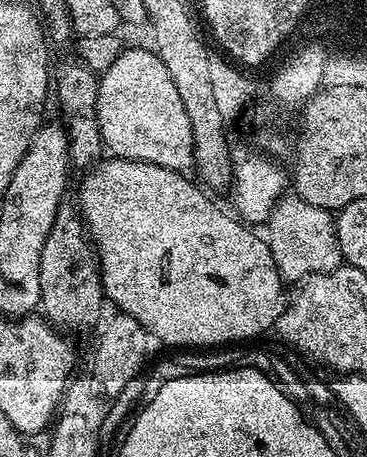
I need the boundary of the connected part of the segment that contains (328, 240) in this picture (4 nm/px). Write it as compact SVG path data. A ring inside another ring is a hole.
M286 195L274 202L274 209L264 222L264 240L283 278L305 279L315 273L330 273L343 264L334 223L331 210L316 207L297 195Z

